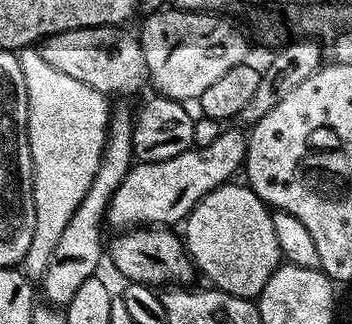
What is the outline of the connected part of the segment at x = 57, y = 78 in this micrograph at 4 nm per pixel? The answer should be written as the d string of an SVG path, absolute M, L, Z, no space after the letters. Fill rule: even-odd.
M37 47L17 49L20 70L24 70L24 86L28 86L28 126L26 132L30 136L30 153L34 163L34 209L36 210L36 226L32 234L32 246L28 246L28 254L24 268L31 277L41 277L48 266L48 258L52 258L52 250L56 250L56 242L60 242L60 234L64 234L64 226L76 214L76 206L88 194L88 186L92 186L92 178L96 178L96 170L100 166L102 151L106 145L106 134L110 130L112 104L101 92L92 90L92 86L84 86L84 82L76 82L76 78L68 78L68 74L60 74L53 66L44 62L41 51Z

